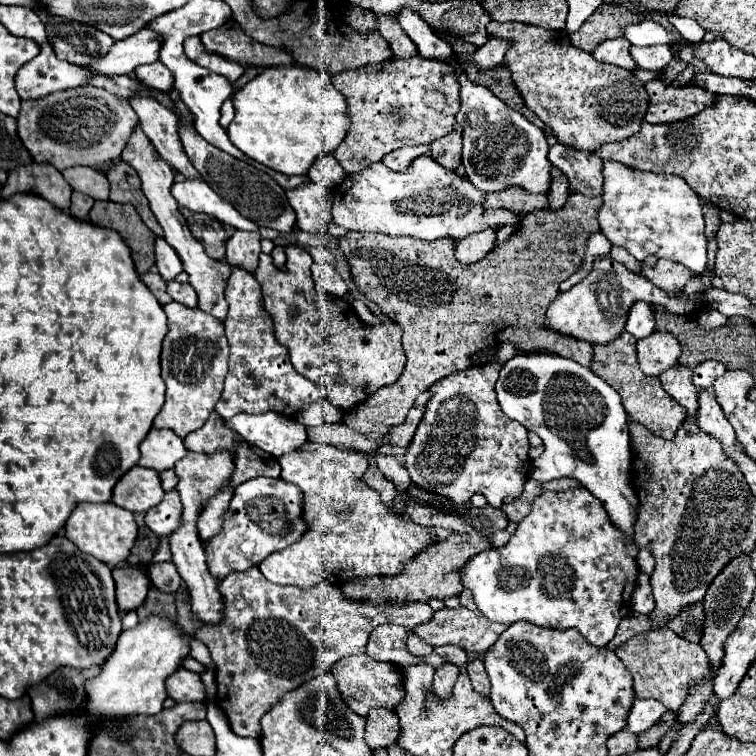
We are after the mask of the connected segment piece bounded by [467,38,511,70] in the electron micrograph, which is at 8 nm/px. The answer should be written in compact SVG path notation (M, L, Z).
M489 38L489 42L483 48L477 48L467 60L481 70L491 70L491 68L503 64L503 58L505 58L505 52L509 46L511 46L511 42L507 44L507 40Z

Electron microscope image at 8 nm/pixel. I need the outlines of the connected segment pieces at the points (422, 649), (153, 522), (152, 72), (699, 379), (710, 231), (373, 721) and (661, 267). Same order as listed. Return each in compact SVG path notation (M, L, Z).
M409 632L409 638L407 638L407 650L413 654L413 656L427 656L433 652L433 648L429 644L425 644L417 634Z
M177 488L167 490L161 504L147 510L145 524L159 536L171 536L171 532L175 532L175 528L179 528L179 520L183 514L181 510L183 510L183 504L179 500Z
M153 62L153 64L139 66L135 70L135 74L137 74L137 80L139 82L143 82L149 88L155 88L159 92L169 92L171 86L173 86L171 72L167 72L167 68L163 68L161 62Z
M705 360L703 364L699 364L695 370L693 370L693 384L697 388L711 388L713 382L717 380L717 376L723 376L727 368L717 362L717 360Z
M703 208L703 212L705 212L705 236L707 238L711 238L711 236L715 236L715 232L717 232L717 228L719 228L719 210L717 208Z
M373 708L367 714L365 724L365 742L369 748L387 748L399 736L399 718L389 708Z
M659 260L655 268L643 266L643 276L665 292L681 292L693 274L673 260Z

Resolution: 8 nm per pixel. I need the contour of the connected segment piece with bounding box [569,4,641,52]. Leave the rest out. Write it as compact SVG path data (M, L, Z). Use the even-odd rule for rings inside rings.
M601 4L577 32L569 32L571 44L575 48L583 48L585 52L593 52L593 48L607 40L623 36L625 26L639 22L641 16L635 14L625 4Z

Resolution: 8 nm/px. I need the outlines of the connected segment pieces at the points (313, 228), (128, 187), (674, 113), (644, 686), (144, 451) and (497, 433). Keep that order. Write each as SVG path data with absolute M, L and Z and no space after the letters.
M307 182L287 192L287 198L297 214L297 226L301 230L325 234L325 226L331 222L331 204L333 204L333 198L325 188Z
M123 160L115 162L113 168L107 172L107 180L111 184L111 200L117 204L133 204L135 210L139 212L141 220L145 222L145 226L155 234L155 236L163 236L163 228L159 228L159 222L155 220L147 198L141 192L141 182L137 172Z
M653 80L644 86L649 96L645 120L651 124L671 124L693 118L715 102L715 94L692 84L675 87Z
M667 628L649 630L633 636L631 640L623 642L615 650L615 654L633 674L633 690L637 698L655 698L667 710L679 710L685 704L691 684L713 678L713 666L707 660L701 644L691 644Z
M151 428L151 432L147 434L147 440L141 442L139 464L145 468L155 468L157 472L163 472L173 468L175 462L181 460L185 454L187 450L183 446L183 440L175 432L167 428L163 430Z
M487 362L435 382L429 388L431 400L425 408L425 418L419 422L415 436L407 446L405 468L409 470L411 482L421 490L435 492L437 496L449 500L449 504L455 508L467 504L473 494L483 494L491 506L499 508L507 498L517 498L523 492L525 480L529 478L531 460L527 456L527 430L525 426L519 426L519 422L507 420L499 408L499 402L495 400L495 380L501 366L501 362Z

